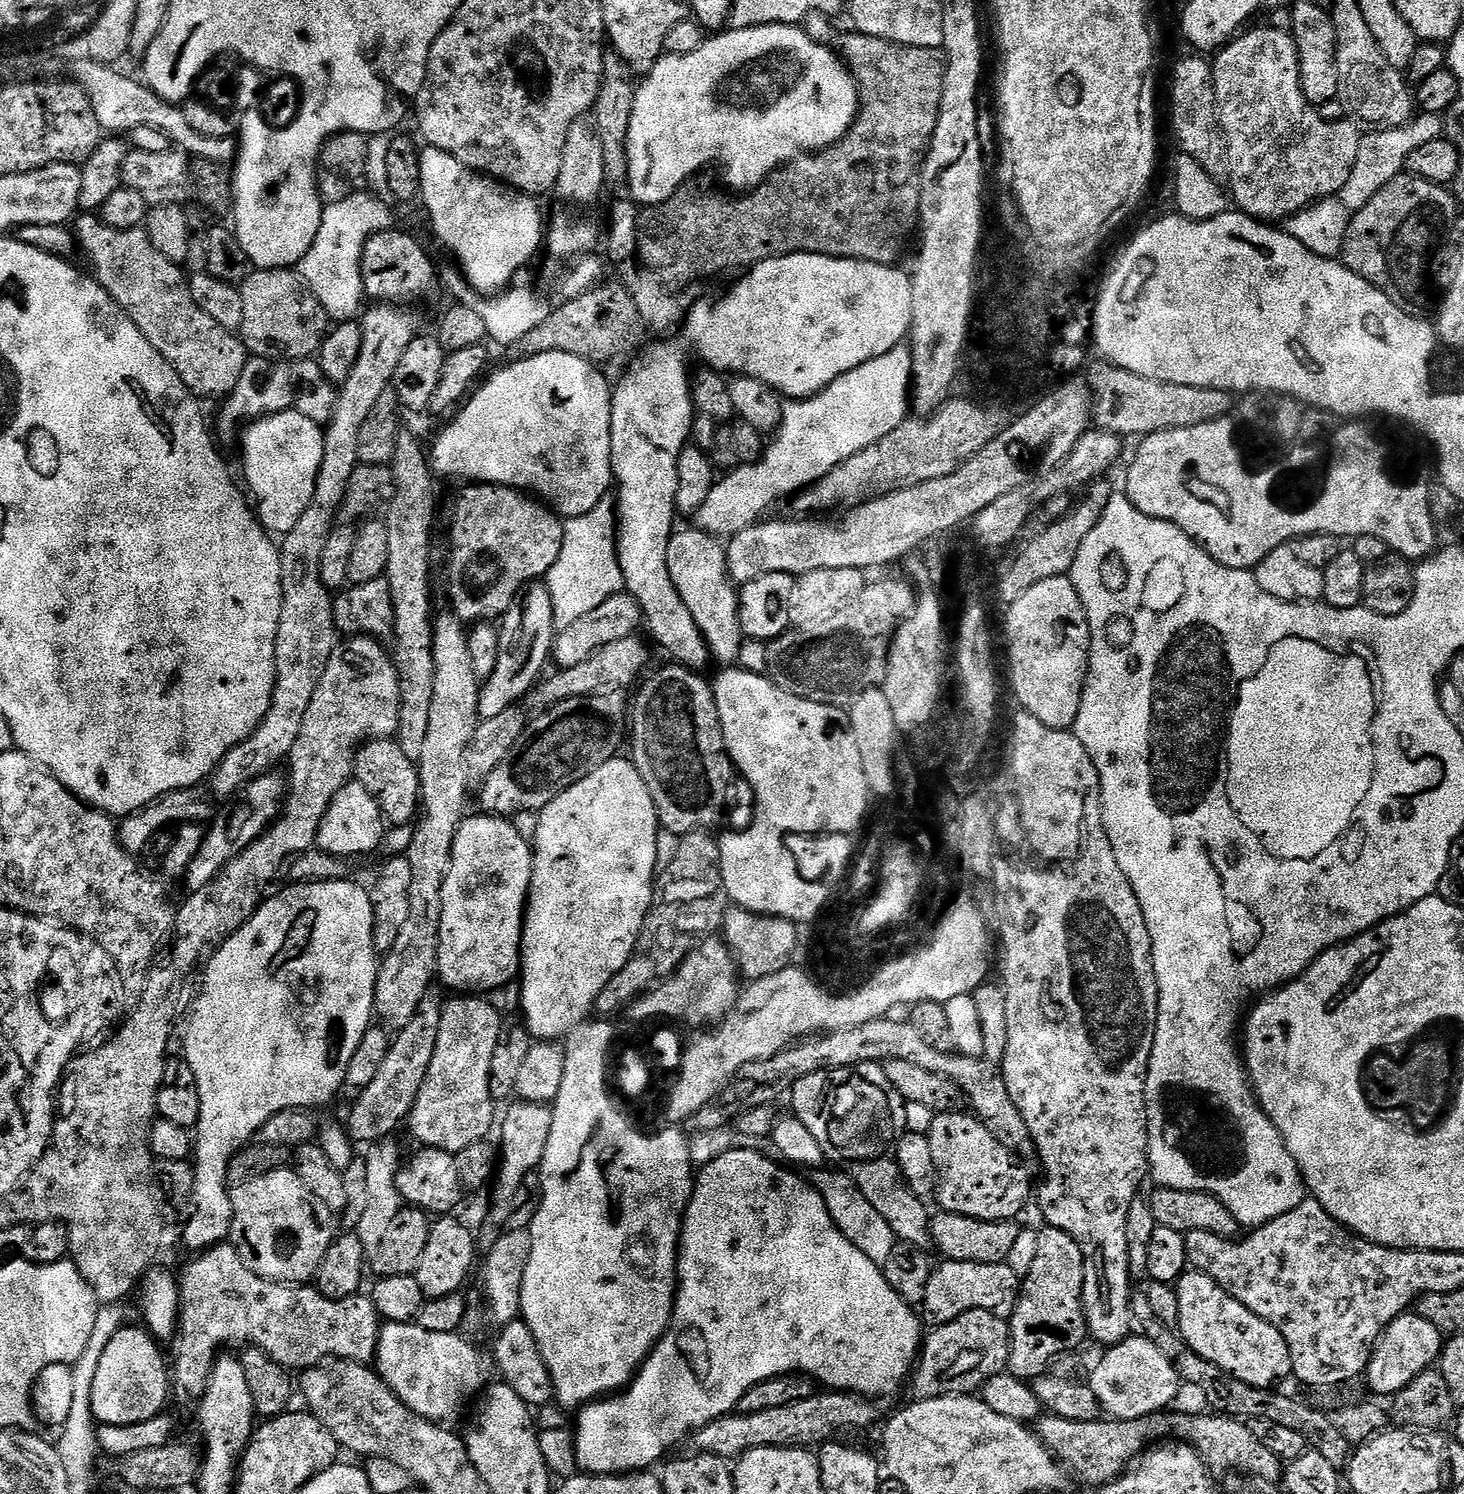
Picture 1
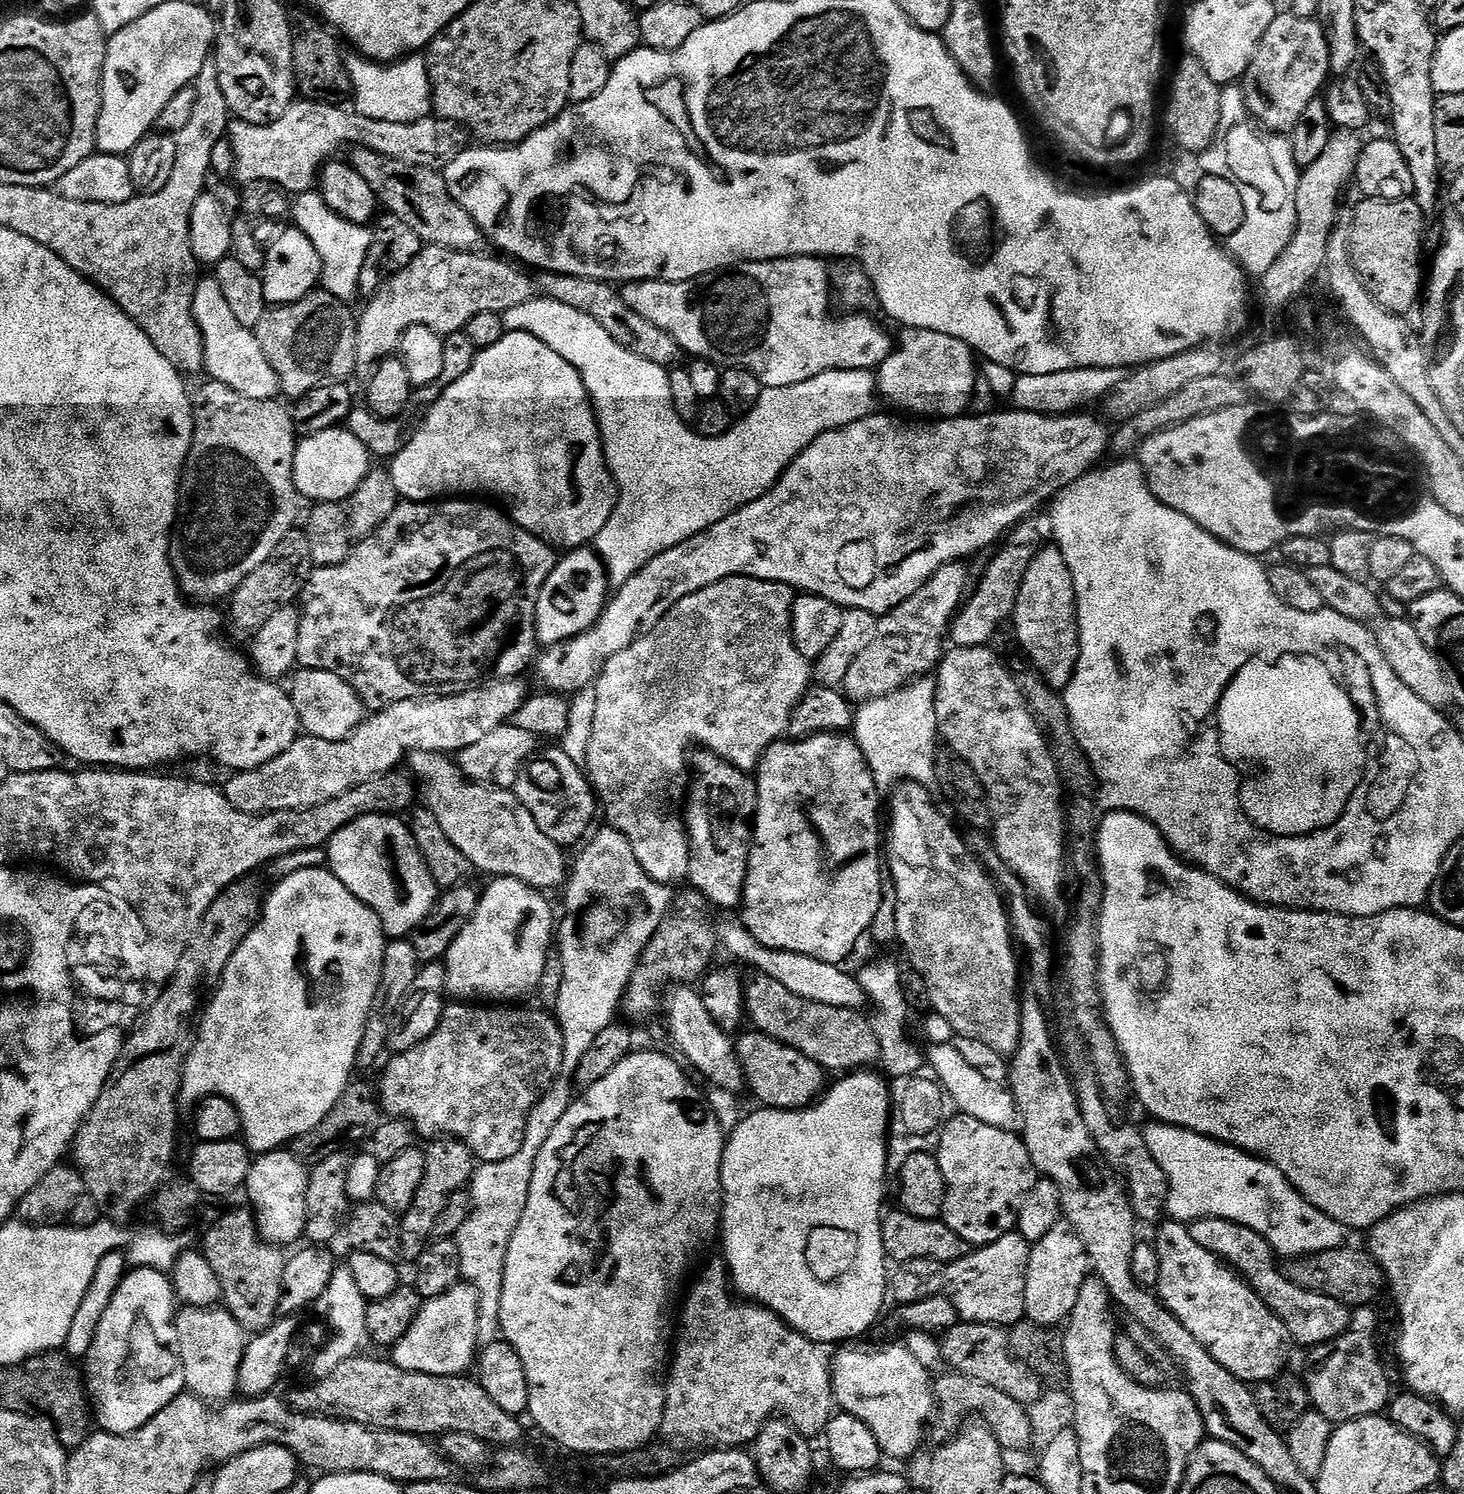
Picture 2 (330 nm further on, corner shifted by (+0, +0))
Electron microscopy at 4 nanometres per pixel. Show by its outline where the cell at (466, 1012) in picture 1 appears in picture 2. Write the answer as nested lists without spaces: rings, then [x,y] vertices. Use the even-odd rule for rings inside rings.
[[[452,1002],[447,1005],[444,1009],[444,1013],[442,1014],[442,1018],[438,1022],[438,1028],[434,1030],[434,1034],[430,1034],[430,1038],[426,1038],[420,1043],[418,1046],[414,1046],[410,1050],[406,1050],[405,1052],[393,1055],[391,1057],[392,1061],[389,1062],[388,1065],[384,1068],[384,1073],[380,1076],[380,1088],[378,1084],[378,1103],[383,1109],[385,1113],[389,1117],[395,1118],[397,1120],[407,1120],[409,1124],[412,1125],[416,1130],[417,1137],[424,1138],[424,1136],[428,1136],[427,1138],[451,1138],[454,1140],[460,1141],[461,1144],[464,1145],[465,1148],[468,1149],[469,1152],[472,1153],[473,1157],[480,1164],[493,1164],[494,1162],[506,1162],[506,1158],[514,1158],[515,1152],[518,1151],[518,1146],[522,1146],[522,1138],[524,1137],[524,1126],[528,1121],[528,1115],[530,1114],[530,1110],[532,1107],[540,1101],[540,1095],[545,1092],[548,1088],[548,1085],[551,1084],[552,1079],[557,1076],[560,1070],[560,1062],[562,1058],[562,1050],[564,1049],[564,1039],[561,1038],[560,1034],[560,1026],[556,1023],[555,1019],[551,1015],[548,1016],[544,1012],[535,1012],[532,1008],[516,1008],[520,1006],[488,1006],[492,1008],[476,1008],[480,1006],[473,1006],[468,1002]]]

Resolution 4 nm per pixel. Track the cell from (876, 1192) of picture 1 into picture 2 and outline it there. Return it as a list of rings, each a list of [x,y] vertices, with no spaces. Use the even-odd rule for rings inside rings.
[[[748,1030],[741,1040],[734,1044],[736,1058],[740,1062],[740,1068],[744,1072],[747,1091],[753,1092],[766,1108],[781,1108],[790,1110],[795,1108],[807,1108],[825,1091],[826,1073],[819,1068],[806,1054],[798,1054],[790,1046],[770,1038],[766,1034],[755,1030]]]

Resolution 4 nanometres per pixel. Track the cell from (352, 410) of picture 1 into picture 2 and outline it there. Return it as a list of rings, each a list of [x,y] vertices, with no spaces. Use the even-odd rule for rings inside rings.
[[[421,247],[418,258],[391,276],[365,303],[368,305],[364,313],[359,313],[356,322],[357,365],[368,370],[391,357],[399,349],[402,334],[406,334],[410,326],[430,326],[430,330],[446,337],[452,332],[463,332],[466,322],[478,314],[503,314],[533,299],[531,275],[519,272],[522,270],[507,259],[495,260],[488,255]]]

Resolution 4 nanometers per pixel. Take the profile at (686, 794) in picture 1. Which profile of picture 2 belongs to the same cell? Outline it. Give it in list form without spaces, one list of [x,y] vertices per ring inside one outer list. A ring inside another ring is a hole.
[[[705,750],[691,753],[690,772],[694,779],[682,813],[689,848],[686,880],[714,907],[739,909],[744,898],[744,878],[752,839],[750,821],[756,814],[755,783],[741,768]]]

